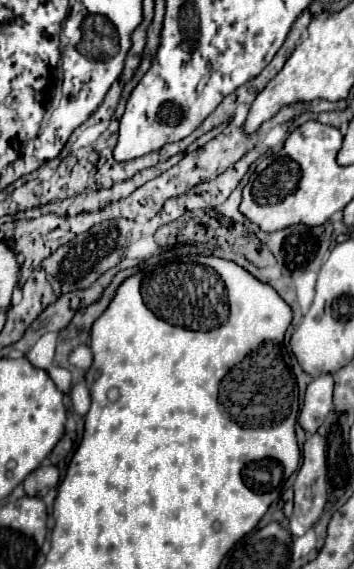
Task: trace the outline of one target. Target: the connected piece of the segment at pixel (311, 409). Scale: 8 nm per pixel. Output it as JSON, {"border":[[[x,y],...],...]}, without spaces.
{"border":[[[319,375],[309,383],[305,391],[303,409],[299,413],[299,423],[303,431],[307,435],[317,433],[331,407],[333,407],[333,379],[331,375]]]}

